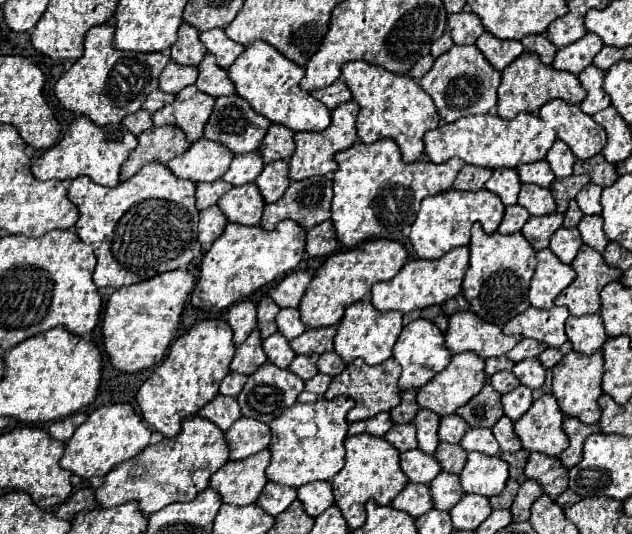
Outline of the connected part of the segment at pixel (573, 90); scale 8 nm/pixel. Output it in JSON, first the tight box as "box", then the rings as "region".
{"box":[497,52,587,118],"region":[[[523,52],[517,60],[513,60],[503,72],[501,72],[501,86],[499,86],[499,100],[497,100],[497,114],[501,118],[515,118],[519,112],[537,112],[543,104],[547,104],[553,98],[561,98],[571,104],[581,104],[581,100],[587,96],[587,90],[581,86],[579,78],[575,74],[555,70],[553,66],[543,66],[539,54],[535,52]]]}

